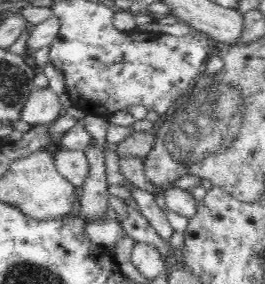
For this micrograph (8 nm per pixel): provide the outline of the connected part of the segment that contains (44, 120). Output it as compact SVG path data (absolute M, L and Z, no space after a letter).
M50 87L45 90L35 89L22 108L20 119L32 127L37 125L51 126L64 112L58 95Z

